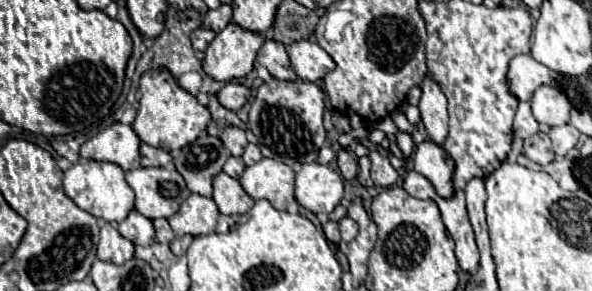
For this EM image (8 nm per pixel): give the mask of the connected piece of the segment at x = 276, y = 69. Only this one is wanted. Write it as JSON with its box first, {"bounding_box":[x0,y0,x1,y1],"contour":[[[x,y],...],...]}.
{"bounding_box":[257,39,297,81],"contour":[[[273,39],[265,41],[257,53],[257,63],[263,65],[275,79],[285,79],[285,81],[297,79],[295,71],[289,67],[289,57],[283,43],[277,43]]]}

